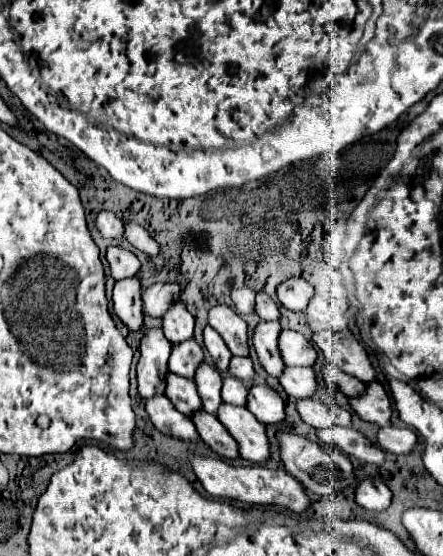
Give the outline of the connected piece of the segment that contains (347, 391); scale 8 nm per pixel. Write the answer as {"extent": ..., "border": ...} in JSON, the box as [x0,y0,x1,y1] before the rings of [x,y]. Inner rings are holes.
{"extent":[336,369,366,399],"border":[[[336,369],[336,375],[338,375],[340,391],[342,391],[344,395],[348,395],[350,399],[352,399],[352,397],[360,397],[360,395],[366,391],[366,383],[358,381],[356,377],[350,377],[350,375],[346,375],[346,373],[342,373],[342,371],[338,371],[338,369]]]}

